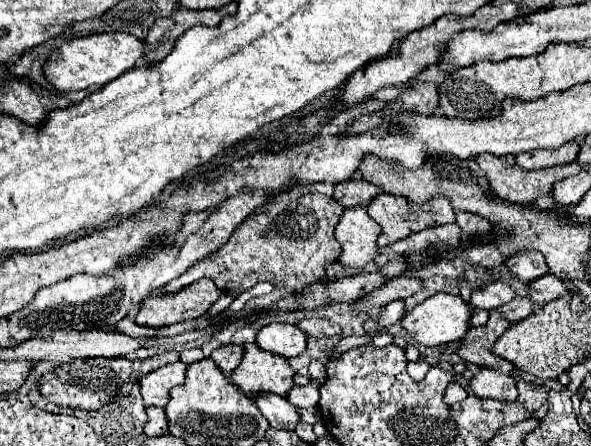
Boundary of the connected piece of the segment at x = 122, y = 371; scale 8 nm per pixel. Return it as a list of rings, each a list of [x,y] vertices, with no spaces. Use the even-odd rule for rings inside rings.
[[[165,353],[157,355],[153,359],[125,359],[125,357],[115,357],[115,359],[71,359],[69,363],[61,365],[59,369],[51,371],[49,375],[39,377],[39,393],[55,403],[55,405],[65,405],[71,409],[81,409],[81,411],[97,411],[117,399],[117,385],[119,387],[133,387],[145,373],[165,365]]]

